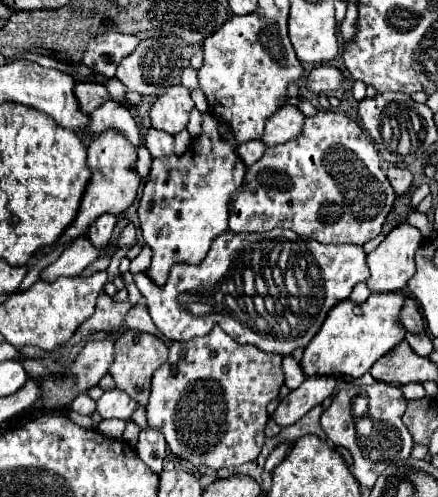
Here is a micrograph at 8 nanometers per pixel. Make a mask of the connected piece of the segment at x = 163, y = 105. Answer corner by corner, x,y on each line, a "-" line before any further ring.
181,84
171,86
151,106
151,126
169,134
179,134
187,126
191,110
193,100
189,96
189,90

